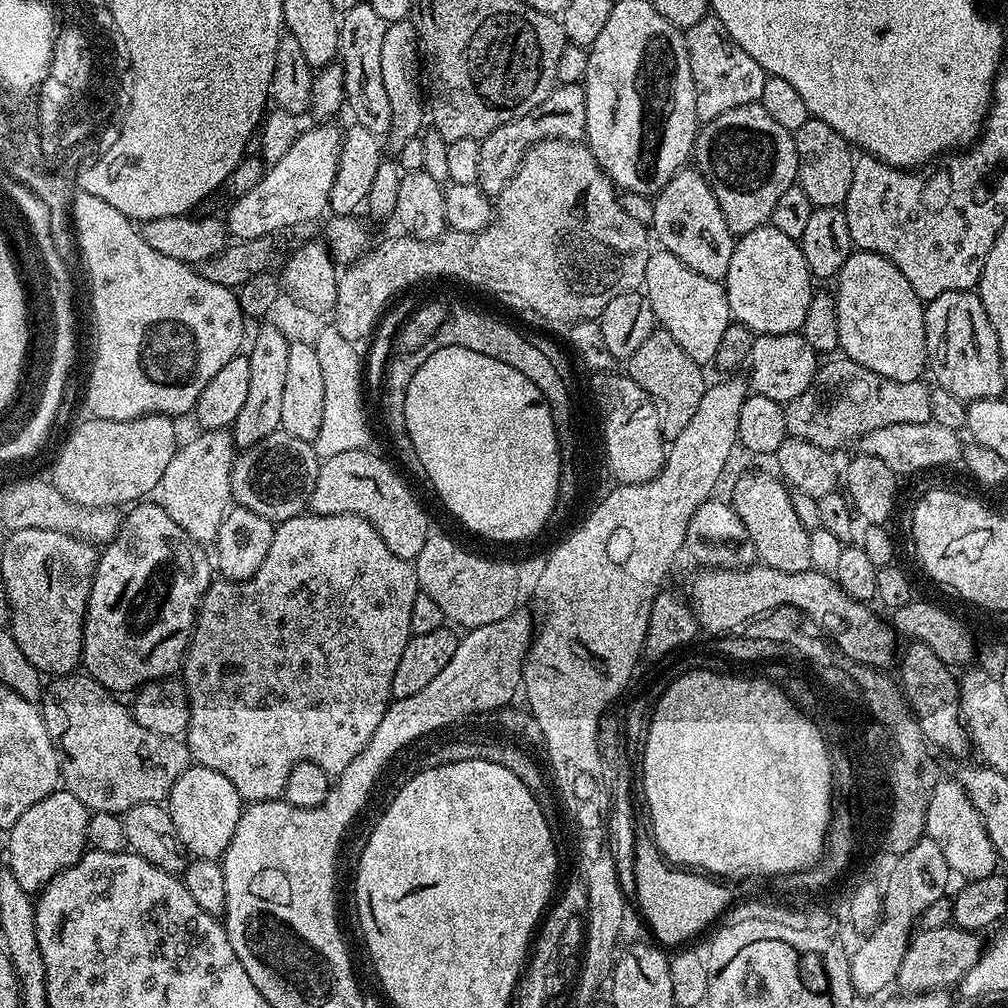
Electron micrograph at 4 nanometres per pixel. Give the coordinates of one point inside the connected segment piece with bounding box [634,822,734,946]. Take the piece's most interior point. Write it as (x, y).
(677, 904)

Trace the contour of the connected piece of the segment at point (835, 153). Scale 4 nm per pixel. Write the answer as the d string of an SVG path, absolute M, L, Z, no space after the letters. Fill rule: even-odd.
M810 118L795 133L798 150L798 174L796 179L799 188L810 198L813 208L839 208L843 205L846 194L850 194L850 181L854 178L856 160L853 145L849 144L834 126Z

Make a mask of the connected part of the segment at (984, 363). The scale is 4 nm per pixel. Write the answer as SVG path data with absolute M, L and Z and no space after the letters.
M950 290L927 301L924 329L928 355L926 368L936 379L935 387L950 390L954 398L965 402L1005 395L1006 378L1002 374L998 334L975 291Z

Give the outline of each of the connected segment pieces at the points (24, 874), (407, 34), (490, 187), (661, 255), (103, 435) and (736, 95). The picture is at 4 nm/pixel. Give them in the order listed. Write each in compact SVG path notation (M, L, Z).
M57 790L46 798L42 798L42 802L34 802L34 806L30 806L30 810L26 810L26 814L22 814L22 818L18 818L18 822L14 822L14 826L7 829L8 860L6 860L6 867L12 871L14 878L18 878L18 886L22 886L22 890L26 890L29 894L39 893L59 872L74 866L74 862L80 860L88 844L89 815L89 808L82 802L78 802L78 798L74 798L72 792Z
M411 19L393 20L382 40L382 82L390 101L390 130L385 133L383 147L390 156L400 154L409 140L421 135L426 124L426 100L422 81L422 49L415 23Z
M583 83L560 84L542 103L520 119L498 127L481 140L479 148L478 180L480 189L490 198L499 196L532 145L544 140L581 141L586 126L586 94Z
M656 250L646 262L642 288L654 310L657 325L669 332L674 342L678 342L696 364L711 365L718 354L722 334L732 320L725 285L698 274L698 270L690 270L690 266L674 254Z
M139 416L133 420L98 420L88 418L68 436L60 448L60 457L52 468L50 480L66 499L78 506L113 508L143 501L155 493L158 482L166 471L170 458L174 458L178 447L176 428L171 416Z
M707 15L702 22L687 29L688 57L690 70L696 83L696 118L707 122L718 118L718 114L726 114L726 110L734 110L734 106L746 106L757 103L762 94L762 86L766 73L734 38L730 38L730 30L722 26L722 22L714 15Z

